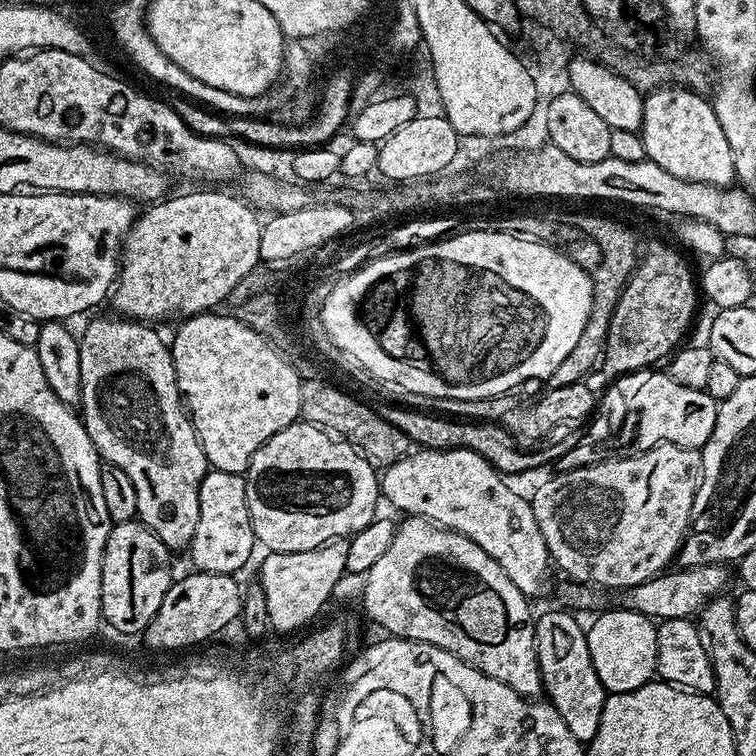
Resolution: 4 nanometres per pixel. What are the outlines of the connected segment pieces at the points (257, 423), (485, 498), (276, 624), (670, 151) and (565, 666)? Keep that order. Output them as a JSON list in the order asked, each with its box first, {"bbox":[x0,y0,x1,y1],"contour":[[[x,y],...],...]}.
[{"bbox":[170,310,302,473],"contour":[[[209,310],[193,314],[187,317],[183,323],[184,325],[177,330],[176,337],[170,340],[170,347],[172,350],[172,361],[174,362],[174,374],[180,387],[183,403],[186,405],[186,411],[192,421],[192,428],[196,431],[196,437],[200,440],[200,445],[206,454],[209,465],[215,471],[247,473],[250,462],[260,447],[270,438],[274,438],[274,434],[278,434],[282,429],[288,428],[300,420],[300,385],[302,377],[295,367],[269,341],[258,334],[254,334],[254,330],[250,330],[250,326],[246,326],[241,320],[237,320],[235,315],[217,314],[215,311]]]},{"bbox":[379,446,550,598],"contour":[[[448,446],[443,450],[428,451],[432,452],[413,450],[398,462],[383,469],[379,477],[383,499],[385,501],[388,499],[398,511],[404,512],[400,514],[423,516],[433,524],[470,538],[470,542],[482,546],[482,550],[486,550],[486,554],[490,554],[490,558],[494,558],[494,562],[498,562],[498,566],[506,570],[510,582],[514,582],[514,586],[518,586],[518,590],[522,590],[524,596],[535,598],[548,584],[550,557],[546,542],[542,538],[542,530],[538,530],[538,522],[534,518],[531,503],[525,497],[523,500],[504,481],[507,479],[478,454],[474,454],[471,448]]]},{"bbox":[260,538,349,634],"contour":[[[341,538],[332,540],[314,550],[298,550],[297,552],[268,552],[265,560],[260,564],[260,592],[264,595],[263,611],[266,620],[272,623],[273,633],[285,634],[308,624],[324,608],[324,603],[332,600],[332,591],[337,581],[348,572],[346,564],[347,548],[349,541]]]},{"bbox":[640,87,737,188],"contour":[[[664,87],[644,96],[644,121],[640,124],[644,155],[674,178],[695,184],[727,188],[737,179],[734,157],[711,103],[703,95],[685,88]]]},{"bbox":[536,610,605,742],"contour":[[[568,610],[539,613],[536,620],[536,657],[544,683],[543,695],[547,703],[562,714],[570,734],[581,742],[587,742],[598,734],[598,718],[602,718],[605,690],[590,662],[590,650],[585,625],[575,620]]]}]

